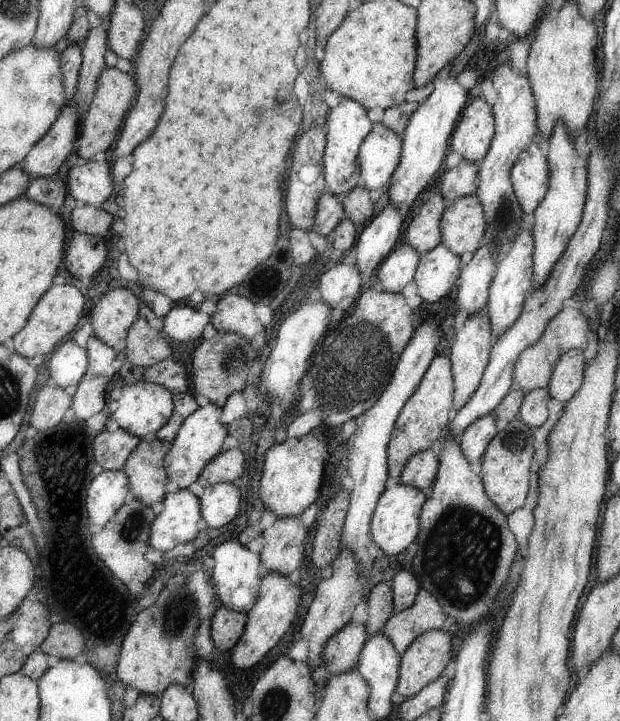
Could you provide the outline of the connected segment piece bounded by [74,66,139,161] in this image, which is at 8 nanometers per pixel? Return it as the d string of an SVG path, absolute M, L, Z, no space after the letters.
M107 66L99 76L98 86L89 104L89 110L79 124L74 152L87 161L96 158L96 154L104 154L104 150L108 150L112 142L116 140L118 130L122 122L125 122L124 118L127 118L126 112L131 111L136 94L139 94L138 84L134 82L130 74L124 74L120 69L116 70L114 67Z

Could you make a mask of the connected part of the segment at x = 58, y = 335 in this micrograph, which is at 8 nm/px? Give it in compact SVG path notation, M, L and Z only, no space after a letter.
M56 285L48 291L48 296L44 300L36 303L36 312L31 312L32 320L28 319L28 328L23 328L18 335L14 335L8 342L4 343L14 352L28 358L34 358L38 354L50 354L62 338L66 338L82 318L86 300L80 294L80 290L75 285Z

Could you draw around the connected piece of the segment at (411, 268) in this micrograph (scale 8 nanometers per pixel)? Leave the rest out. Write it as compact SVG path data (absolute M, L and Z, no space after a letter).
M410 243L400 244L378 268L378 278L383 290L400 293L408 282L415 280L420 262L421 254Z

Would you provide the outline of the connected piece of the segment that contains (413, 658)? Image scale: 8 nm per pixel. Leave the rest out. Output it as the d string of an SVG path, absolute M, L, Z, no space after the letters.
M432 629L416 637L404 651L400 667L399 699L411 699L432 681L440 678L452 660L452 638L444 631Z

